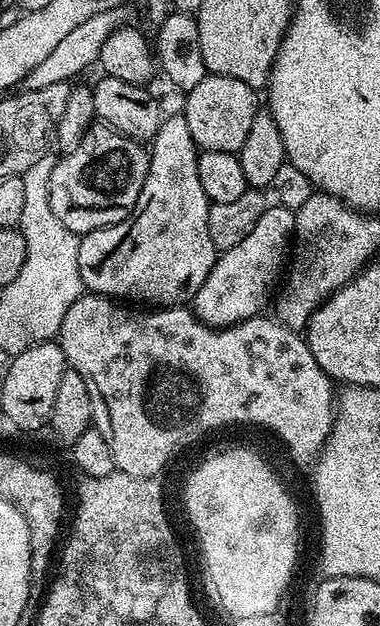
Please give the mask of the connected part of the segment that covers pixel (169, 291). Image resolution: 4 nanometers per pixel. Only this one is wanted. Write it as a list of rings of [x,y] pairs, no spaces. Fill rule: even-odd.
[[[184,114],[161,118],[158,133],[150,141],[146,181],[132,212],[114,225],[79,236],[78,273],[91,294],[106,295],[117,301],[133,299],[156,309],[191,304],[198,289],[202,289],[202,281],[206,281],[210,269],[214,269],[218,254],[214,241],[210,241],[210,204],[206,193],[202,193],[202,181],[198,181],[197,154],[198,148],[194,137],[190,137],[190,125],[186,125]]]

